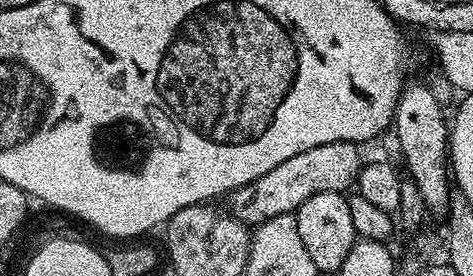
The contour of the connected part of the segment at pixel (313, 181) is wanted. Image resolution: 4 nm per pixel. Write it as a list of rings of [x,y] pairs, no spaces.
[[[352,142],[336,144],[320,144],[320,148],[308,148],[308,152],[300,152],[300,156],[292,156],[292,160],[284,160],[284,164],[276,164],[272,172],[264,172],[247,186],[229,195],[229,213],[239,222],[245,222],[253,228],[259,222],[275,218],[281,214],[294,214],[308,196],[316,196],[316,192],[336,192],[341,194],[349,191],[358,181],[358,171],[364,165],[364,158],[358,155],[359,147]]]

